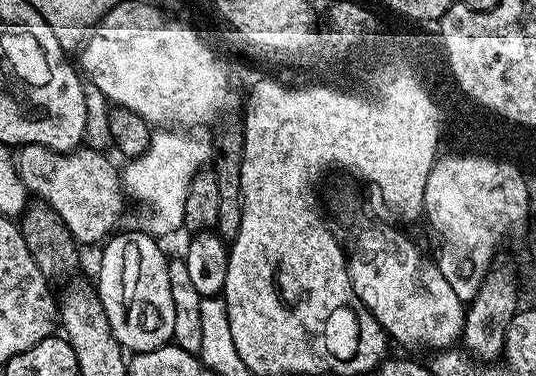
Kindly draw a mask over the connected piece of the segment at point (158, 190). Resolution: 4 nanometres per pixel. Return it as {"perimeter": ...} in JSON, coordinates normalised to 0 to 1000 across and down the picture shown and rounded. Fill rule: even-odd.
{"perimeter":[[[351,348],[285,351],[272,402],[257,420],[261,439],[261,492],[243,503],[243,524],[276,553],[274,617],[293,636],[306,636],[312,620],[343,609],[347,561],[347,508],[369,452],[382,447],[397,426],[399,396],[373,364],[358,364]]]}

